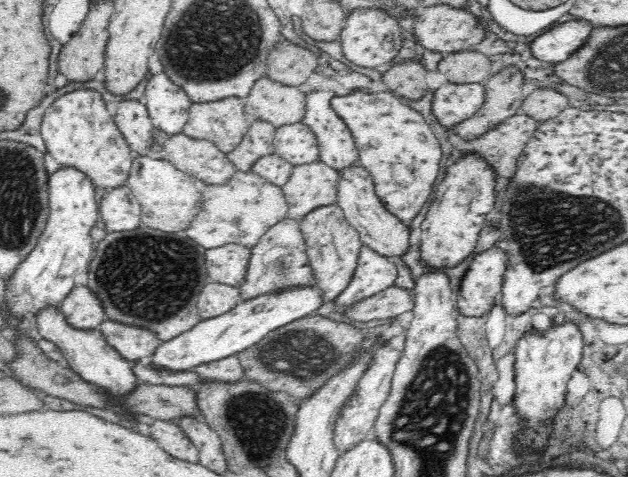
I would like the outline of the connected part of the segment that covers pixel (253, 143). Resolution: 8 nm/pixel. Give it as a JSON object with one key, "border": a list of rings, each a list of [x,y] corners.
{"border":[[[252,118],[238,148],[227,153],[227,156],[237,170],[251,170],[252,164],[261,156],[275,152],[272,142],[274,133],[275,126],[273,124],[266,120]]]}

